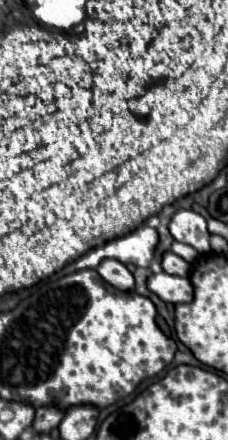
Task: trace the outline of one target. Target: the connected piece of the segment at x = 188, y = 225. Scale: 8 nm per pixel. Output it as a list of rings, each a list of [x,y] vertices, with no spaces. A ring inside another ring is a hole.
[[[177,210],[175,216],[171,218],[169,230],[177,242],[193,246],[199,254],[205,254],[211,250],[207,220],[193,210]]]

